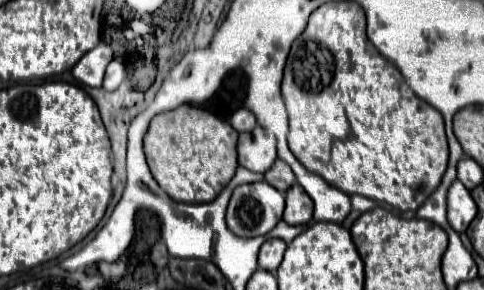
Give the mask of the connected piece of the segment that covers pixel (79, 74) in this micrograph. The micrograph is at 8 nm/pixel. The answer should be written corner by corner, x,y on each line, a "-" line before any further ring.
99,43
95,49
91,49
81,61
73,67
73,77
89,87
101,87
105,67
113,59
113,51
107,43

